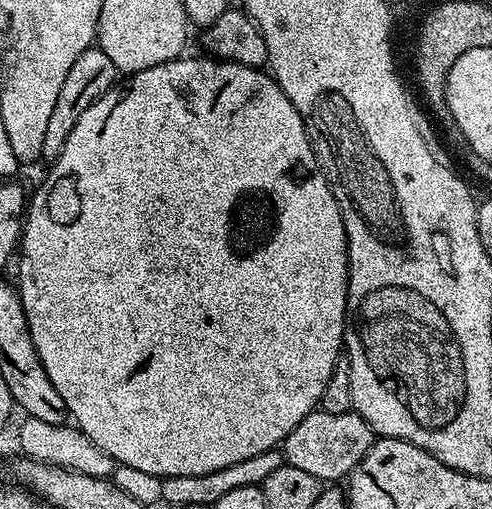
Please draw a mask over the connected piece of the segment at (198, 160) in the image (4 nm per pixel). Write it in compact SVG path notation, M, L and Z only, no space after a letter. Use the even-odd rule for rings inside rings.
M181 58L181 59L179 59L179 60L171 60L171 61L170 61L170 62L166 62L166 63L165 63L165 64L159 64L159 65L158 65L158 66L150 66L150 70L142 70L142 71L141 71L141 72L134 72L134 73L131 73L131 75L129 75L129 76L128 76L128 77L127 77L127 79L125 79L125 80L128 80L128 81L126 81L126 82L125 82L125 84L123 84L123 82L117 82L117 83L115 83L115 84L113 84L113 85L112 85L112 88L111 88L111 89L110 89L110 91L109 91L109 92L107 92L107 93L106 93L106 94L102 94L102 95L101 95L101 96L99 96L99 97L98 97L98 98L97 98L97 99L96 99L96 101L94 101L94 103L93 103L93 104L92 104L92 105L91 105L91 106L90 106L90 110L86 110L86 114L82 114L82 118L78 118L78 123L77 123L77 124L75 124L75 126L74 126L74 130L70 130L70 138L66 138L66 146L62 146L62 154L58 154L58 158L57 158L57 159L56 159L56 160L53 160L53 161L51 161L51 164L50 164L50 167L49 167L49 168L52 168L52 169L50 169L50 170L49 170L49 172L48 172L48 177L46 177L46 178L45 178L45 180L44 180L44 181L42 181L42 182L41 182L41 184L40 184L40 189L38 189L38 190L37 190L37 192L36 192L36 197L34 197L34 198L33 198L33 200L32 200L32 197L31 197L31 199L29 199L29 200L28 200L28 201L27 201L27 204L26 204L26 215L25 215L25 217L24 217L24 227L23 227L23 229L22 229L22 235L21 235L21 238L20 238L20 243L19 243L19 245L18 245L18 260L19 260L19 256L20 256L20 284L19 284L19 283L18 283L18 291L19 291L19 294L20 294L20 301L21 301L21 302L22 302L22 310L23 310L23 311L24 311L24 313L25 313L25 314L26 314L26 322L27 322L27 323L28 323L28 325L29 325L29 326L30 326L30 338L34 338L34 350L38 350L38 358L39 358L39 359L40 359L40 361L41 361L41 362L42 362L42 366L43 366L43 367L44 367L44 369L45 369L45 370L46 370L46 374L47 374L47 375L48 375L48 377L49 377L49 378L50 378L50 382L54 382L54 390L58 390L58 394L62 394L62 402L66 402L66 406L67 406L67 407L68 407L68 415L69 415L69 417L71 417L71 419L72 419L72 420L73 420L73 421L74 421L74 424L75 424L75 427L77 427L77 428L79 428L79 429L80 429L80 431L81 431L81 432L84 432L84 433L85 433L85 434L87 434L87 436L88 436L88 437L89 437L89 438L90 438L90 442L94 442L94 446L102 446L102 450L106 450L106 454L110 454L110 458L111 458L111 459L112 459L112 460L114 460L114 461L116 461L116 463L117 463L117 465L120 465L120 466L123 466L123 467L124 467L124 464L125 464L125 466L126 466L126 467L128 467L128 468L133 468L133 470L134 470L134 471L136 471L136 472L141 472L141 474L142 474L142 475L144 475L144 476L156 476L156 477L155 477L155 478L163 478L163 477L165 477L165 476L181 476L181 475L182 475L182 474L210 474L210 473L211 473L211 472L212 472L212 471L213 471L213 470L222 470L222 469L223 469L223 468L224 468L224 467L225 467L225 466L234 466L234 462L243 462L243 460L244 460L244 459L245 459L245 458L254 458L254 454L262 454L262 453L263 453L263 452L270 452L270 451L273 451L273 449L275 449L275 448L276 448L276 447L277 447L277 446L280 446L280 445L283 445L283 443L284 443L284 439L286 439L286 437L287 437L287 436L288 436L288 435L289 435L289 434L290 434L290 430L294 430L294 426L298 426L298 422L302 422L302 418L306 418L306 417L307 417L307 416L308 416L308 415L310 415L310 413L311 413L311 412L315 412L315 411L317 411L317 408L318 408L318 405L319 405L319 402L320 402L320 399L321 399L321 398L322 398L322 394L323 394L323 393L324 393L324 391L325 391L325 390L326 390L326 386L327 386L327 385L328 385L328 383L329 383L329 382L330 382L330 378L331 378L331 377L332 377L332 373L333 373L333 372L335 372L335 371L337 371L337 368L338 368L338 364L336 364L336 359L338 359L338 358L339 358L339 356L340 356L340 359L341 359L341 356L342 356L342 349L343 349L343 348L344 348L344 322L345 322L345 320L347 320L347 319L348 319L348 239L347 239L347 238L346 238L346 230L345 230L345 229L344 229L344 223L343 223L343 222L342 222L342 210L341 210L341 209L340 209L340 207L339 207L339 206L338 206L338 202L337 202L337 201L336 201L336 199L335 199L335 198L334 198L334 194L333 194L333 193L332 193L332 191L331 191L331 190L330 190L330 186L329 186L329 185L328 185L328 177L327 177L327 176L325 176L325 175L324 175L324 173L323 173L323 172L321 172L321 171L320 171L320 167L319 167L319 166L318 166L318 162L317 162L317 161L316 161L316 155L315 155L315 154L314 154L314 150L313 150L313 149L312 149L312 140L311 140L311 139L310 139L310 137L308 137L308 131L307 131L307 130L306 130L306 126L305 126L305 125L304 125L304 123L303 123L303 122L302 122L302 118L301 118L301 117L300 117L300 115L299 115L299 114L298 114L298 110L297 110L297 109L296 109L296 107L295 107L295 106L294 106L294 102L290 102L290 98L286 98L286 94L285 94L285 93L284 93L284 91L282 91L282 89L280 89L280 83L279 83L279 82L277 82L277 80L276 80L276 77L275 77L275 76L273 76L273 75L271 75L271 74L269 74L269 73L268 73L268 72L267 72L267 71L264 71L264 70L261 70L261 69L260 69L260 68L251 68L251 67L250 67L250 66L248 66L248 65L242 65L242 64L236 64L236 63L232 63L232 62L231 62L231 61L229 61L229 60L225 60L225 59L217 59L217 58L207 58L207 59L208 59L208 60L187 60L187 58Z

